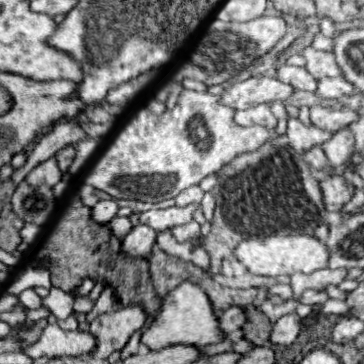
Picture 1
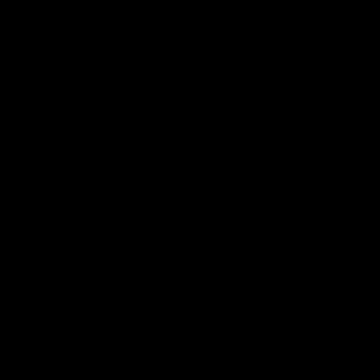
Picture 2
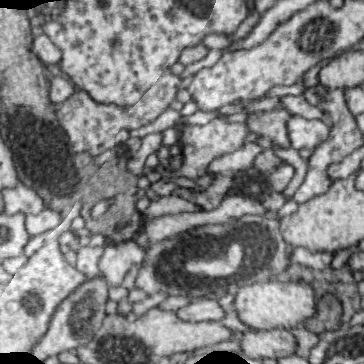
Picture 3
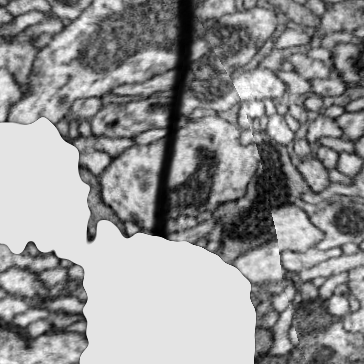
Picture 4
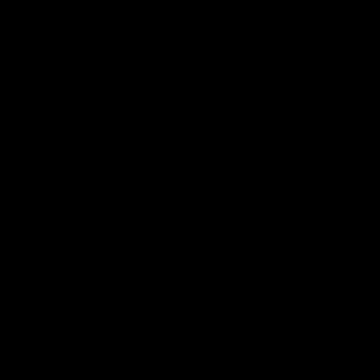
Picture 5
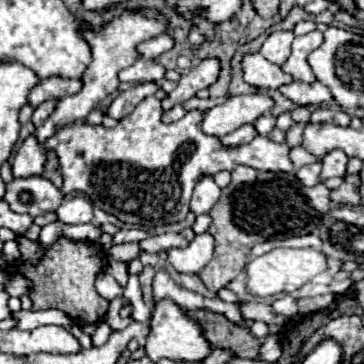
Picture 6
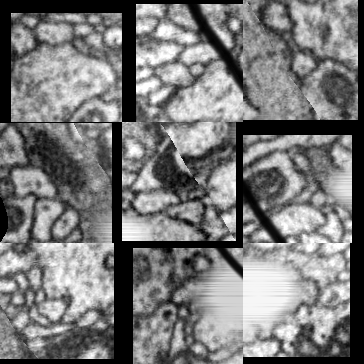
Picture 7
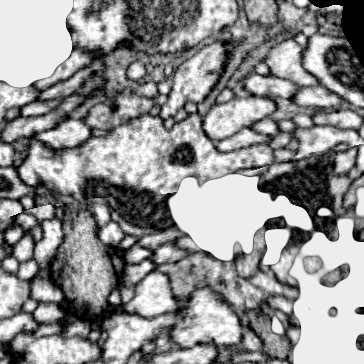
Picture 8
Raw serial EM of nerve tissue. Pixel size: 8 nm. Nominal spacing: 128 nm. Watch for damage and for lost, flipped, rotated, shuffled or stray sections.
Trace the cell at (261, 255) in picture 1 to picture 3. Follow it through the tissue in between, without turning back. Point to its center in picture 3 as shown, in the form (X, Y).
(342, 217)

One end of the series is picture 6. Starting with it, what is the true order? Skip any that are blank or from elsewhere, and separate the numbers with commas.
6, 8, 1, 4, 7, 3

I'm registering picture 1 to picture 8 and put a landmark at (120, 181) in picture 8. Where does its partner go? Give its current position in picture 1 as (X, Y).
(132, 164)

